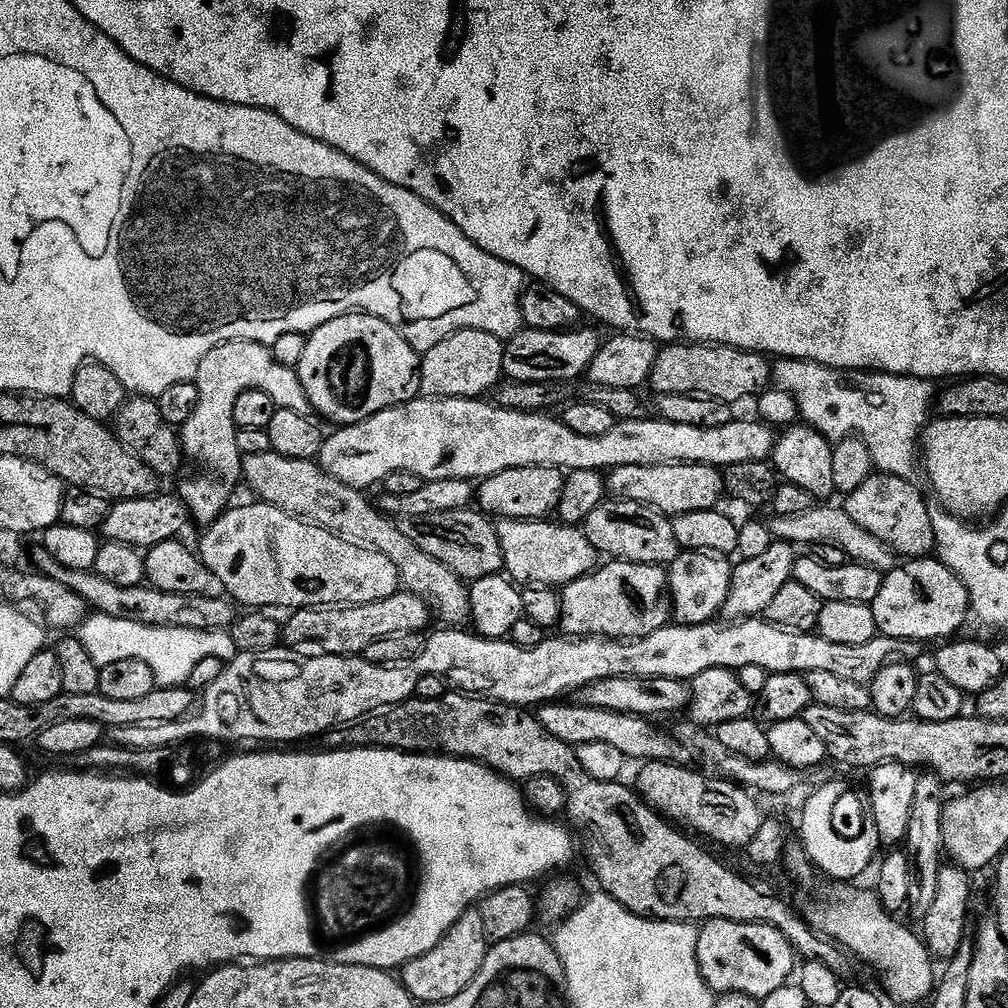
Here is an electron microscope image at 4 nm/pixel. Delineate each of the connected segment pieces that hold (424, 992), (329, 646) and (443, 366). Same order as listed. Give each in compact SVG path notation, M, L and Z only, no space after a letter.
M478 910L464 912L462 918L458 918L458 922L450 926L448 933L432 950L403 965L402 983L413 1000L421 1005L443 1006L446 1001L453 1000L458 994L462 994L462 990L471 986L482 970L489 947L490 937L486 934L486 922L482 914Z
M401 590L394 593L385 600L375 600L365 604L314 604L311 608L298 608L291 613L288 624L283 625L282 636L289 645L308 646L304 644L317 644L317 649L325 652L333 652L339 656L350 656L363 653L378 638L386 634L395 632L417 632L427 629L428 612L430 605L422 596L416 596L415 593L407 590Z
M481 328L452 330L437 340L440 341L428 353L423 353L420 362L420 391L423 395L480 398L501 383L505 341Z

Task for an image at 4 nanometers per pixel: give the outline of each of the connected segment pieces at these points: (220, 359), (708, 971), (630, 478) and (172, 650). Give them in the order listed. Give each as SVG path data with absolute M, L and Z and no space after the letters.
M228 340L211 348L202 358L198 374L194 377L194 383L198 386L198 406L194 406L194 414L179 429L178 436L182 441L182 448L189 452L198 463L204 467L204 473L188 480L178 489L178 494L187 505L191 519L196 520L201 526L207 526L217 520L233 503L232 491L235 490L235 480L242 476L242 453L238 450L236 441L237 427L234 422L234 402L238 402L238 394L242 394L247 388L275 389L275 384L280 384L279 395L292 396L298 392L298 376L289 365L279 364L273 355L271 347L266 343L259 344L256 340Z
M708 918L699 929L698 964L713 993L745 992L763 998L789 983L788 976L797 967L797 953L783 932L773 924L754 920Z
M669 462L646 466L618 465L607 473L606 488L617 500L636 500L640 504L650 504L665 514L715 509L719 505L716 503L719 502L720 496L725 495L724 473L712 463Z
M101 612L89 615L81 623L78 635L96 665L104 667L123 658L144 660L154 670L157 685L162 688L178 688L187 685L190 674L194 674L194 666L198 666L202 658L207 656L228 658L237 651L236 643L224 630L168 628L165 624L143 624L138 620L106 615Z

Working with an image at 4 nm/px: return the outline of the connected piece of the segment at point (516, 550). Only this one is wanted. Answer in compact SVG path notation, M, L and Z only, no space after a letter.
M500 518L495 521L498 542L502 546L504 568L511 579L521 585L547 584L563 586L579 576L586 576L597 567L596 547L579 527L555 522L548 518L517 520Z

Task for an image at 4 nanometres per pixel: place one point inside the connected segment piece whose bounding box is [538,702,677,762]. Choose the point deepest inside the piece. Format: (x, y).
(638, 739)

